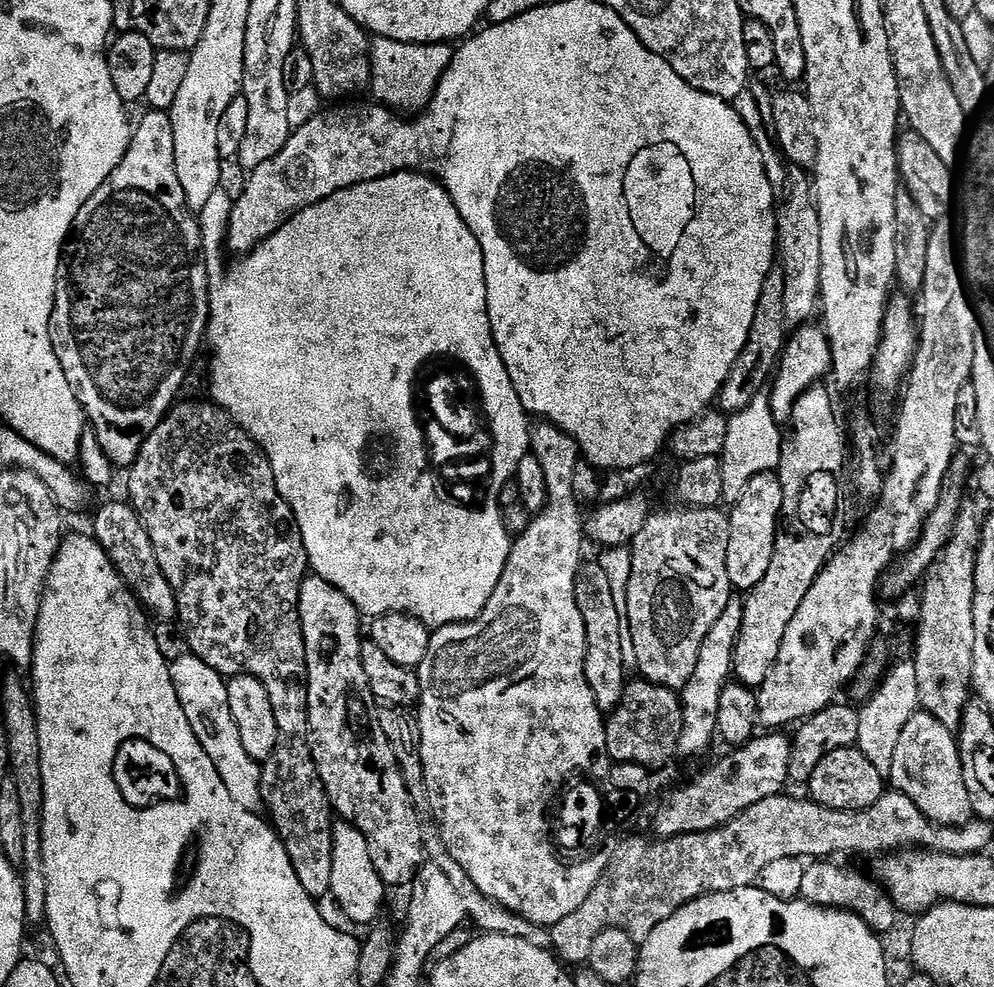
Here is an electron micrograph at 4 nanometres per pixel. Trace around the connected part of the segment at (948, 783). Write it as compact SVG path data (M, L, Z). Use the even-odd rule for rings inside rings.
M917 710L906 722L898 750L894 750L894 766L890 784L901 792L927 820L942 828L960 828L974 819L970 806L970 793L962 778L960 746L953 729L942 726L929 712Z

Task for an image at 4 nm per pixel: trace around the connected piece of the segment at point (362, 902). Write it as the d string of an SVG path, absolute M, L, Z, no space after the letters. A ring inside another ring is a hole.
M340 822L333 827L334 870L330 873L331 899L340 903L340 908L356 924L371 926L377 923L380 911L384 908L384 891L386 885L374 866L374 858L370 858L370 846L367 836L363 836L354 825Z

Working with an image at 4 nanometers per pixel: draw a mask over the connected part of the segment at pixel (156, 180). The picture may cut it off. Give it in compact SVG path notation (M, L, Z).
M167 111L148 112L139 121L135 121L132 129L132 141L122 158L122 162L110 174L100 189L82 206L76 219L76 226L64 249L60 266L60 277L56 279L56 305L52 311L52 345L54 354L58 354L58 362L62 362L62 370L66 374L66 382L70 382L70 390L84 407L84 415L91 431L106 450L112 464L120 470L131 468L146 438L154 434L154 430L164 421L177 403L180 391L188 380L188 371L200 352L200 344L205 343L208 330L208 267L204 261L204 243L200 237L200 221L188 208L186 194L182 190L182 182L178 182L176 163L174 162L174 126L172 117Z

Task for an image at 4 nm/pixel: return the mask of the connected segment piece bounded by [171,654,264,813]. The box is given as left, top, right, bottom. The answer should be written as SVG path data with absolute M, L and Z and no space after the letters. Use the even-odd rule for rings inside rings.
M191 654L173 663L171 669L178 702L182 702L182 710L186 710L186 718L190 718L190 726L198 742L202 742L202 750L210 754L210 762L214 762L214 770L218 770L218 778L222 778L230 798L234 798L238 806L246 806L246 810L259 813L264 808L260 785L262 768L254 758L250 758L250 754L246 754L242 746L242 734L238 734L238 726L230 710L225 677Z

